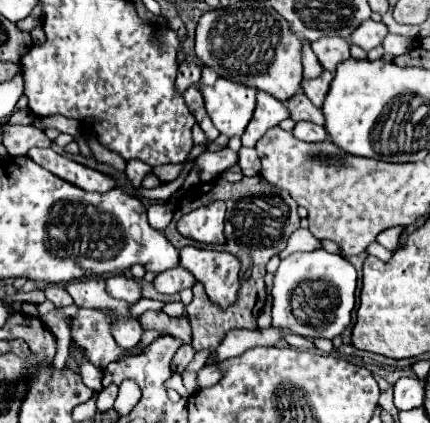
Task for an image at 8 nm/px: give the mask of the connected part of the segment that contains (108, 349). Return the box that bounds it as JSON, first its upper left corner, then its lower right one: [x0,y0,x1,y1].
[71,308,123,370]

